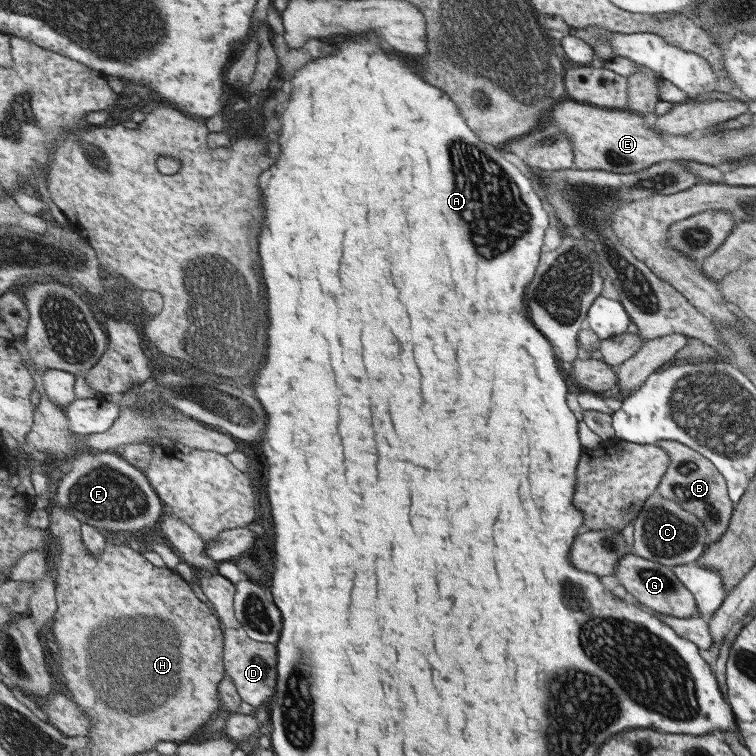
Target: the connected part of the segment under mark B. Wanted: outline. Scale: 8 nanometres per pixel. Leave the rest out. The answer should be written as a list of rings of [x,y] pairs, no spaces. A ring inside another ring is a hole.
[[[662,440],[657,444],[670,455],[670,464],[658,484],[657,495],[677,503],[679,507],[699,517],[706,527],[708,542],[715,542],[725,532],[734,510],[722,474],[702,453],[695,452],[687,445],[672,440]]]

